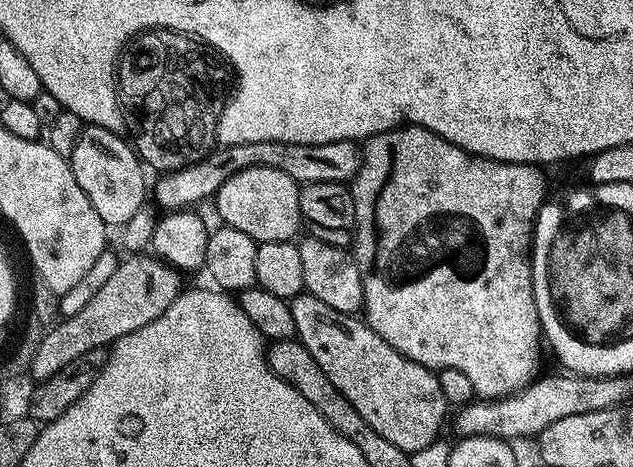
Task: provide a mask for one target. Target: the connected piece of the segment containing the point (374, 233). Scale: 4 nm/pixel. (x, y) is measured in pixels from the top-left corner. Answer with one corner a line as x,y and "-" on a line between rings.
404,125
386,134
374,134
364,143
361,150
361,166
358,167
347,193
351,199
351,218
355,223
355,237
352,239
351,257
357,263
363,284
363,318
375,333
391,348
420,366
440,372
445,369
459,369
471,382
474,395
481,400
504,400
522,390
533,381
541,366
543,335
539,312
535,308
533,295
533,227
537,214
547,201
545,195
545,174
540,165
528,162
496,162
469,154
455,143
448,142
435,132
422,126

